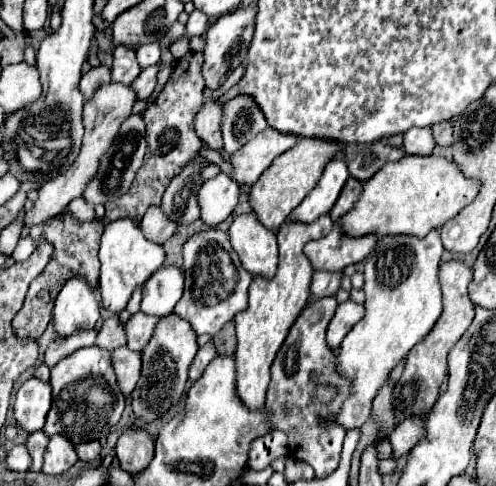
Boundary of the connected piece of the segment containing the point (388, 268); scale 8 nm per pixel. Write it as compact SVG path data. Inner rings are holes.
M431 231L427 237L417 239L411 235L397 235L397 237L383 237L377 243L375 255L371 255L365 263L365 317L347 333L339 347L337 355L337 373L341 373L345 379L353 383L353 395L349 395L341 411L335 415L335 421L343 429L357 429L361 427L371 411L371 401L381 389L381 385L387 381L391 371L405 359L405 355L417 345L419 341L425 339L425 335L433 329L435 321L441 315L441 289L437 281L437 271L439 271L439 261L443 255L443 245L439 231Z

